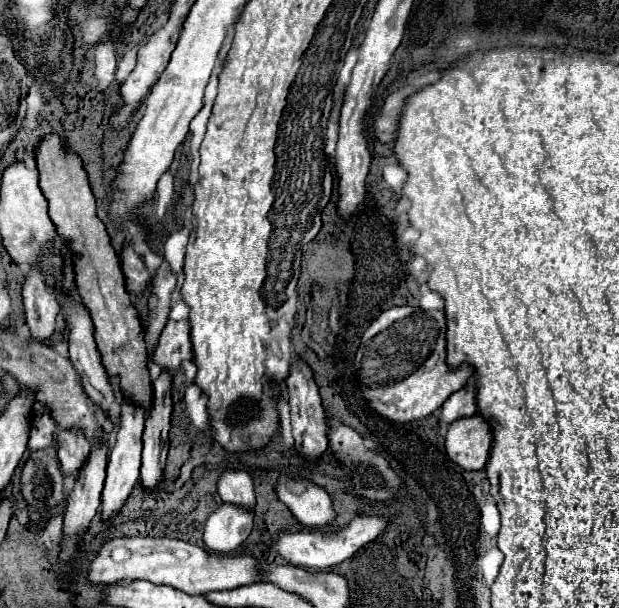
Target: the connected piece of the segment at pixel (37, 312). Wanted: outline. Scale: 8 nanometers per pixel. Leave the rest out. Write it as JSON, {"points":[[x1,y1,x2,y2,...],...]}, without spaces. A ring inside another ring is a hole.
{"points":[[38,269,28,271,22,297,30,335,40,337,40,341,46,341,54,333,58,303,54,301,54,293,46,289,46,283,42,281,42,273,38,273]]}

